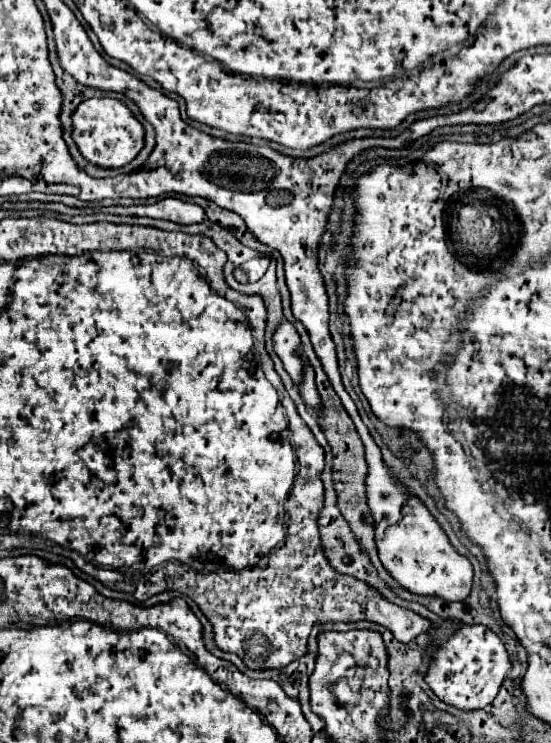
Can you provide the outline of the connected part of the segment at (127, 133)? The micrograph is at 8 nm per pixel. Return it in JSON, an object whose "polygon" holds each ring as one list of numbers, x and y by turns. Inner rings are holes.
{"polygon":[[87,99,73,113,73,139,81,155,101,167,127,165,145,145,145,129,137,117,117,99]]}

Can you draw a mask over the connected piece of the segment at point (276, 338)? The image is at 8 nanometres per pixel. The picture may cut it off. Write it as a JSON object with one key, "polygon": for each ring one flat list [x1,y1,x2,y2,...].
{"polygon":[[281,321,273,333,273,351,283,361,285,371,291,375,293,383,299,387,303,381,303,361,299,357,299,333,289,321]]}

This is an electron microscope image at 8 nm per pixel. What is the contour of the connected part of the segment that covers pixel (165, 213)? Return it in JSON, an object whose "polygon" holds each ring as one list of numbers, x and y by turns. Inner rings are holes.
{"polygon":[[161,199,153,205,139,205,131,207,133,215,145,215,153,219,167,219,179,225,191,225,191,223,201,223,205,219,205,211,199,205,185,203,179,199]]}

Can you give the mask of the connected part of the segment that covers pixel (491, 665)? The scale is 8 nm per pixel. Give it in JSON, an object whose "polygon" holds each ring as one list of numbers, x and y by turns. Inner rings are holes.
{"polygon":[[480,624,463,625,445,643,441,643,431,657,433,661,425,673,427,685,443,703,461,711,475,711,489,705,511,669,511,661,501,639]]}

